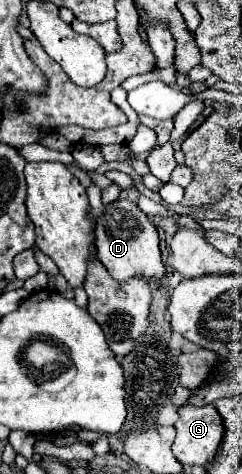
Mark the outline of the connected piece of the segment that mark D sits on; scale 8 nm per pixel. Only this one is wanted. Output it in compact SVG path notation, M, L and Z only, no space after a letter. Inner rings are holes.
M114 200L112 204L108 204L108 208L102 210L102 214L94 226L94 246L96 246L96 258L108 268L108 272L118 282L124 282L134 274L142 276L148 282L158 280L166 274L166 270L160 262L156 226L138 208L136 202Z

